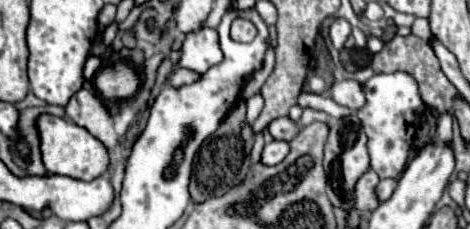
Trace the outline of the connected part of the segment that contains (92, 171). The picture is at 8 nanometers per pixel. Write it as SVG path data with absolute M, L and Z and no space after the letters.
M42 114L38 118L38 128L40 128L40 138L42 138L42 160L44 166L50 174L60 174L60 176L70 176L76 180L94 180L102 176L108 166L108 150L106 146L96 140L86 128L74 124L70 118L56 118L50 114Z

